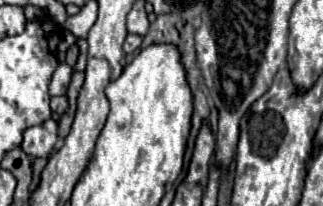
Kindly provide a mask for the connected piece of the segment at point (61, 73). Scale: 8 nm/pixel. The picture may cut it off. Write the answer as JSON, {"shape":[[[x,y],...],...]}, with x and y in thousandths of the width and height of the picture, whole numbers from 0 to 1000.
{"shape":[[[180,311],[180,330],[167,340],[161,359],[161,388],[155,388],[155,466],[186,466],[204,447],[211,408],[217,408],[217,369],[223,369],[223,330],[211,311]]]}

